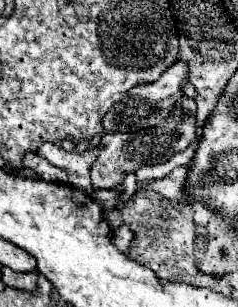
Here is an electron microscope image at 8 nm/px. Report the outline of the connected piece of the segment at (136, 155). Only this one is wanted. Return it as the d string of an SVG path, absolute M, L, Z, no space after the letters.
M181 96L177 100L177 106L173 106L171 116L167 116L165 126L155 126L153 130L141 130L141 132L131 132L131 134L103 134L101 144L99 144L99 158L95 166L91 168L91 182L93 188L113 188L119 186L125 178L127 172L135 172L141 166L147 164L161 164L173 158L177 152L189 148L195 142L195 100L189 96Z

